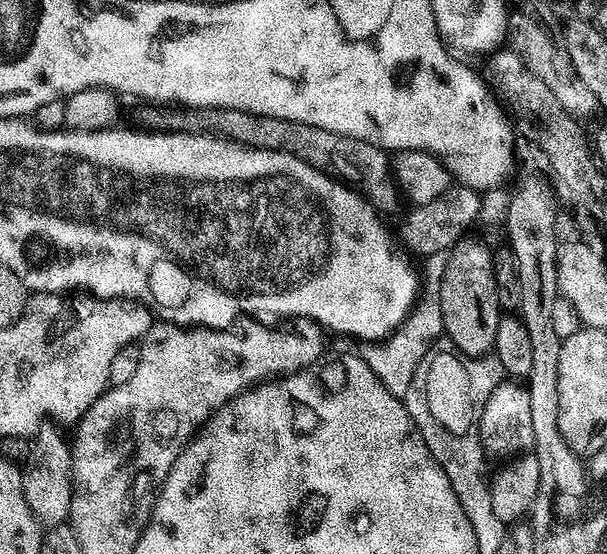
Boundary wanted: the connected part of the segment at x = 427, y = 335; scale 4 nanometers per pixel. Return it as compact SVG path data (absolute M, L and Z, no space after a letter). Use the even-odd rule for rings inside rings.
M428 299L424 303L417 302L409 311L408 315L400 321L399 325L385 336L380 342L367 344L362 351L364 358L374 370L375 376L382 381L386 389L394 396L403 398L413 381L414 373L422 357L441 338L444 329L440 303L435 299Z

